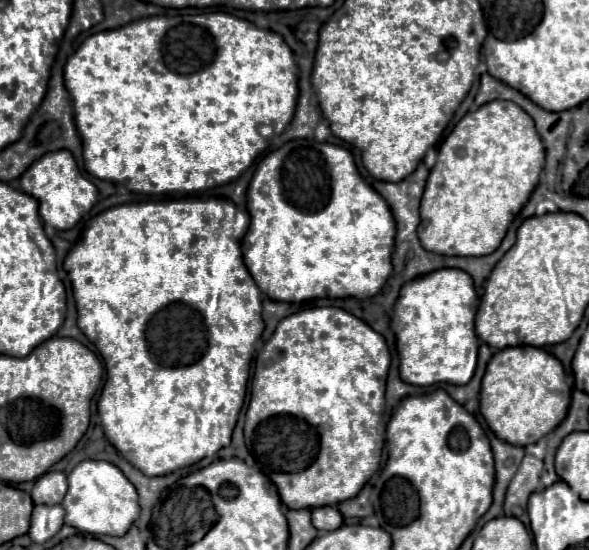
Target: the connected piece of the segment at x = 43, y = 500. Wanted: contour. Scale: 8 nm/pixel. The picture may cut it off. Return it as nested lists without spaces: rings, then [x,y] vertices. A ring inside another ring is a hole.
[[[48,471],[36,479],[32,489],[32,501],[36,505],[58,505],[66,495],[66,475],[60,471]]]

